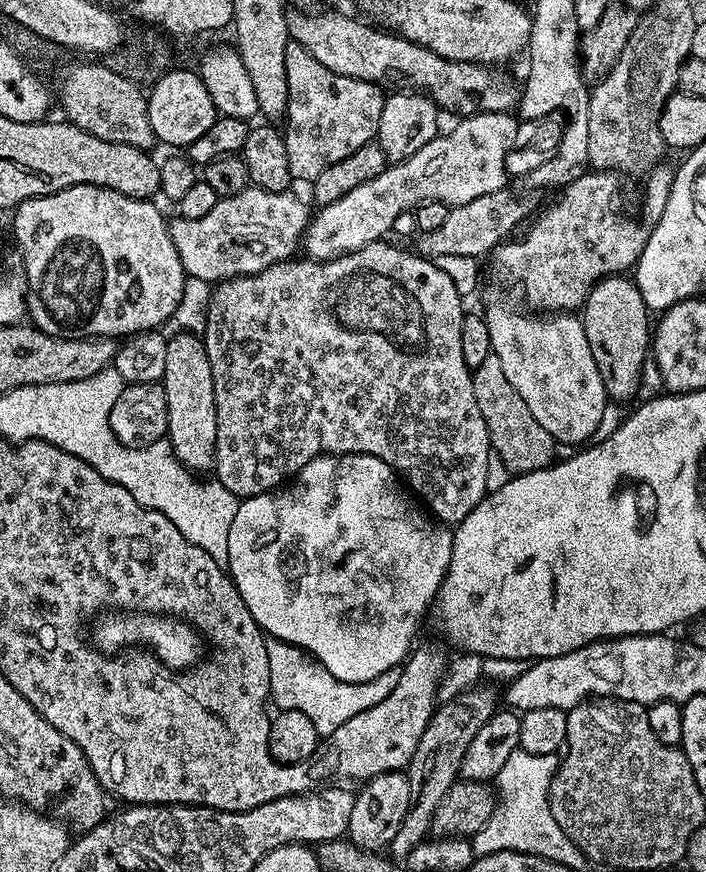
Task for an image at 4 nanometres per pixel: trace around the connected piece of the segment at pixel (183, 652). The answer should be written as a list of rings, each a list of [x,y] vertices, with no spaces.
[[[108,610],[95,621],[95,624],[96,629],[93,630],[92,636],[90,635],[90,640],[105,654],[116,654],[121,650],[139,646],[173,670],[187,670],[201,663],[205,655],[205,645],[200,633],[185,620],[177,620],[174,616],[158,616],[135,610]]]

